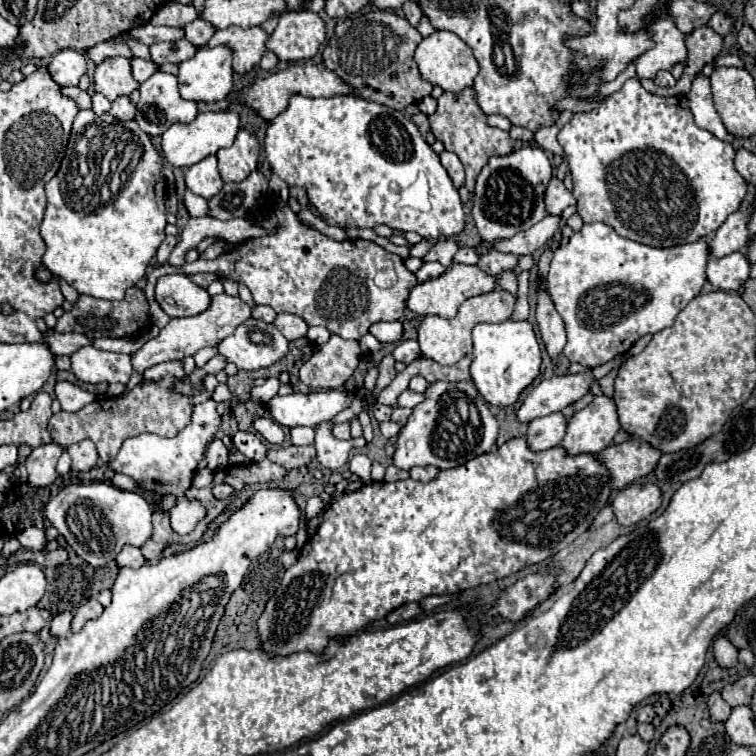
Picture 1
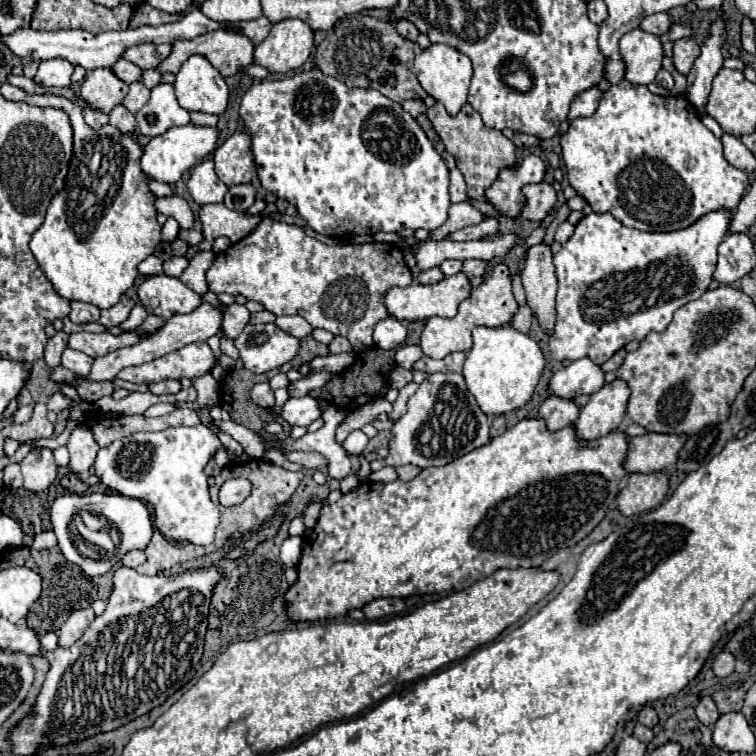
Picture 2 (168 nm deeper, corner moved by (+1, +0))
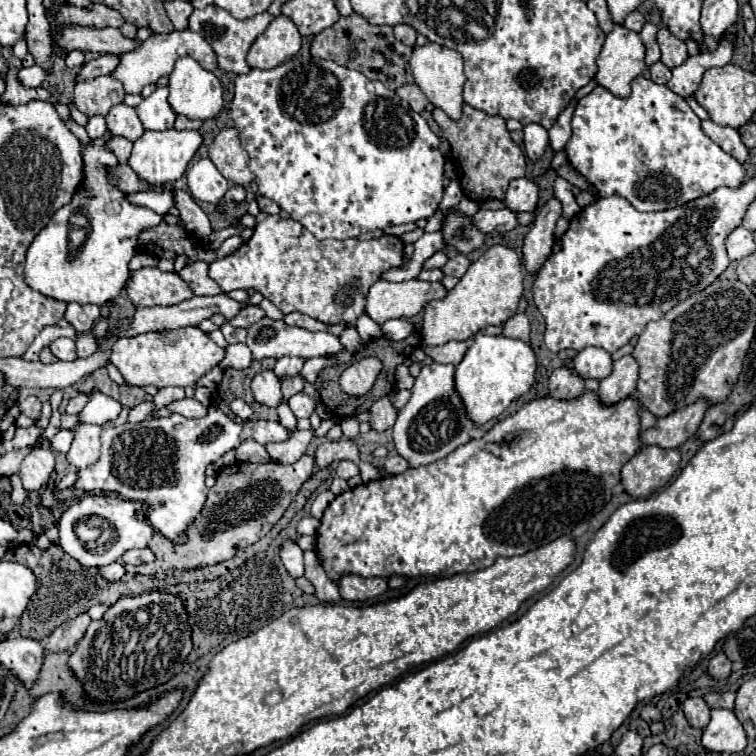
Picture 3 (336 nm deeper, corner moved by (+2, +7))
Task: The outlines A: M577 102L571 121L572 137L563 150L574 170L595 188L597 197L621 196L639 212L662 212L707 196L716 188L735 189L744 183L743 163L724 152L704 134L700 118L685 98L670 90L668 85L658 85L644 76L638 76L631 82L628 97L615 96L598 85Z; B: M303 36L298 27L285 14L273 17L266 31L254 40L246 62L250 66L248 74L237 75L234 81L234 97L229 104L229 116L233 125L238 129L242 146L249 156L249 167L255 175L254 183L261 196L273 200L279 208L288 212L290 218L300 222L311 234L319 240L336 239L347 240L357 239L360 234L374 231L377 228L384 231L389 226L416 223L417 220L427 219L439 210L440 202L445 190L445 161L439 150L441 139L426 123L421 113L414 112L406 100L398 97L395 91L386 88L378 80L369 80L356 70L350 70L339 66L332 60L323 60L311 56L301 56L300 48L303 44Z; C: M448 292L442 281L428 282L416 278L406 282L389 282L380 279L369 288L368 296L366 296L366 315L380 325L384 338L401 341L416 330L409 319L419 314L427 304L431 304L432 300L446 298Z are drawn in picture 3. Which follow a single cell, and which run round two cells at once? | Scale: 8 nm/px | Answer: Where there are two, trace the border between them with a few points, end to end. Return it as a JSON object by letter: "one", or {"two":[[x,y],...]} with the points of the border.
{"A":"one","B":{"two":[[298,55],[296,54],[269,69],[250,69]]},"C":{"two":[[408,319],[403,317],[390,318],[386,319],[381,325]]}}

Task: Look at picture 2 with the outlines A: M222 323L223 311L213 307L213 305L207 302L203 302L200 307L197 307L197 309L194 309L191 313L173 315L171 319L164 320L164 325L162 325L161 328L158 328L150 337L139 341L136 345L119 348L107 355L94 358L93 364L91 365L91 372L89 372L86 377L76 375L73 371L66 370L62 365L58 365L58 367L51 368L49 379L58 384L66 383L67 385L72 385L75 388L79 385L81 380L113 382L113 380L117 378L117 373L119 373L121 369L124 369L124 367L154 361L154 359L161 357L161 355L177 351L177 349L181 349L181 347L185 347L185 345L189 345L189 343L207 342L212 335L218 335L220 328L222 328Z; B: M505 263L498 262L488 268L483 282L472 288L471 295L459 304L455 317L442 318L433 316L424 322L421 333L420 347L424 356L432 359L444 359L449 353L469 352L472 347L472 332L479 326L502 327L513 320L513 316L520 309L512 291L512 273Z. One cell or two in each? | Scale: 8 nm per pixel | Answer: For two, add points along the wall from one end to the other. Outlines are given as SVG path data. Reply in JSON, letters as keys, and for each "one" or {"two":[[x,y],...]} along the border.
{"A":"one","B":"one"}

